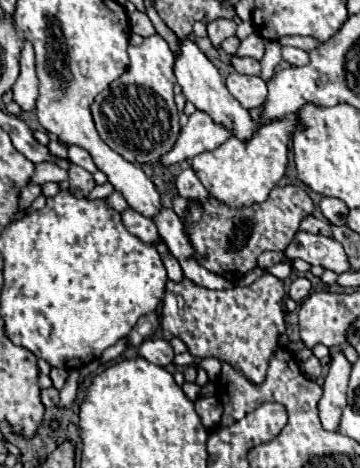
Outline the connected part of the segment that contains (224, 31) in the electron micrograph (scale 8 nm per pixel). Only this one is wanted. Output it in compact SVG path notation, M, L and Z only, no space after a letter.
M218 18L212 20L208 24L208 38L212 40L212 44L216 48L220 48L220 42L234 36L236 34L236 22L234 20L226 20L226 18Z

